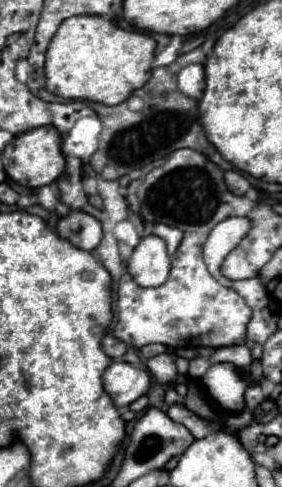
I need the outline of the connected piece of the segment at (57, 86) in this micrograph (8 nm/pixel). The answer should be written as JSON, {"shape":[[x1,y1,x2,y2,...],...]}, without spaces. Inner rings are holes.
{"shape":[[102,16,66,18,46,50,46,90,70,100,116,106,150,80,154,50,152,36,114,28]]}

